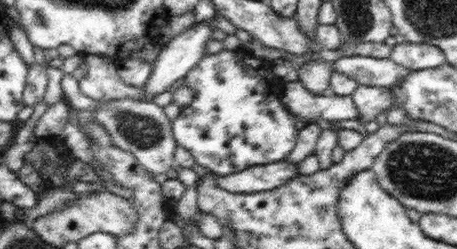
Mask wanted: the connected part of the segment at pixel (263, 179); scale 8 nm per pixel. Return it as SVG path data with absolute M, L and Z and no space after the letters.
M282 160L266 165L252 165L244 171L230 175L213 175L220 188L232 193L258 193L276 189L286 181L294 179L298 164Z

